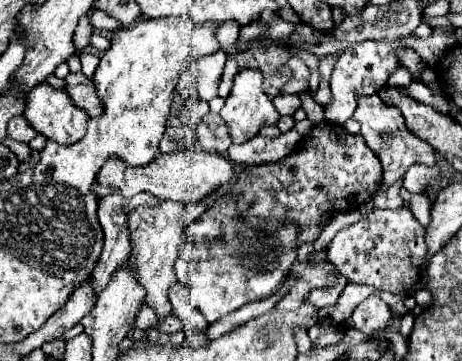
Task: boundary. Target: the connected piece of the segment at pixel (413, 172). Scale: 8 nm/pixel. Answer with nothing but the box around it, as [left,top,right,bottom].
[403,165,437,193]

